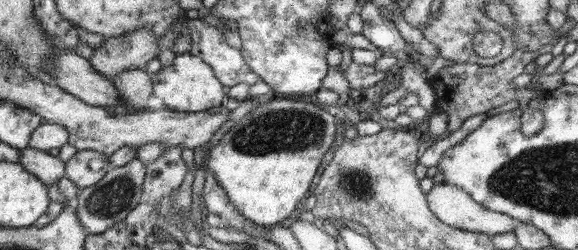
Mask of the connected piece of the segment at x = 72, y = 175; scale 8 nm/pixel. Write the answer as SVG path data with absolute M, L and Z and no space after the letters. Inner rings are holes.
M92 150L78 151L65 162L65 174L76 187L87 188L97 184L111 169L109 155Z

